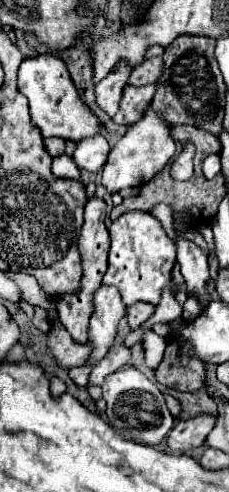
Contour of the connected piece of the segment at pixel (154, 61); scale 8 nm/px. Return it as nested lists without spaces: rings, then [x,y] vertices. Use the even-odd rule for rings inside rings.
[[[149,57],[143,63],[139,63],[137,67],[133,67],[127,83],[135,85],[135,87],[157,83],[161,71],[163,71],[163,59],[161,57]]]

